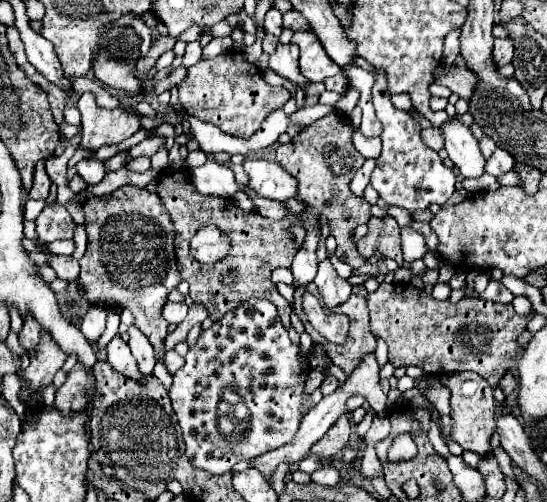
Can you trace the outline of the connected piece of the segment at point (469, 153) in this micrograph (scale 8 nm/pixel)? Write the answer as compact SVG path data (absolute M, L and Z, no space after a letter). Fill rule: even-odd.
M450 121L442 125L444 139L446 139L446 151L448 157L454 161L454 165L460 169L464 177L482 177L486 159L478 147L478 141L470 133L470 129L458 121Z

